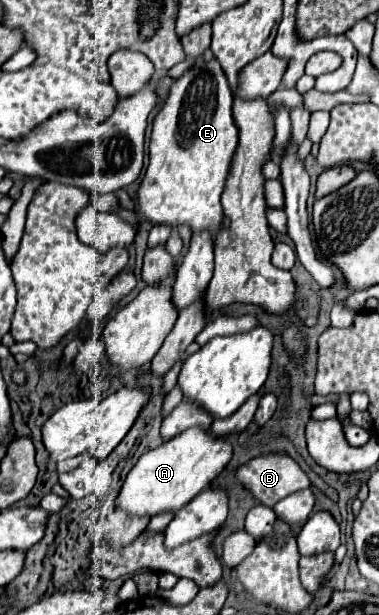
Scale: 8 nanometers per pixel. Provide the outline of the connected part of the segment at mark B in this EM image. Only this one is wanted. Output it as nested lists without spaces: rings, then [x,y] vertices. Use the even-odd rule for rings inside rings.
[[[263,456],[241,466],[237,480],[265,506],[275,506],[281,498],[311,486],[307,474],[289,456]]]

